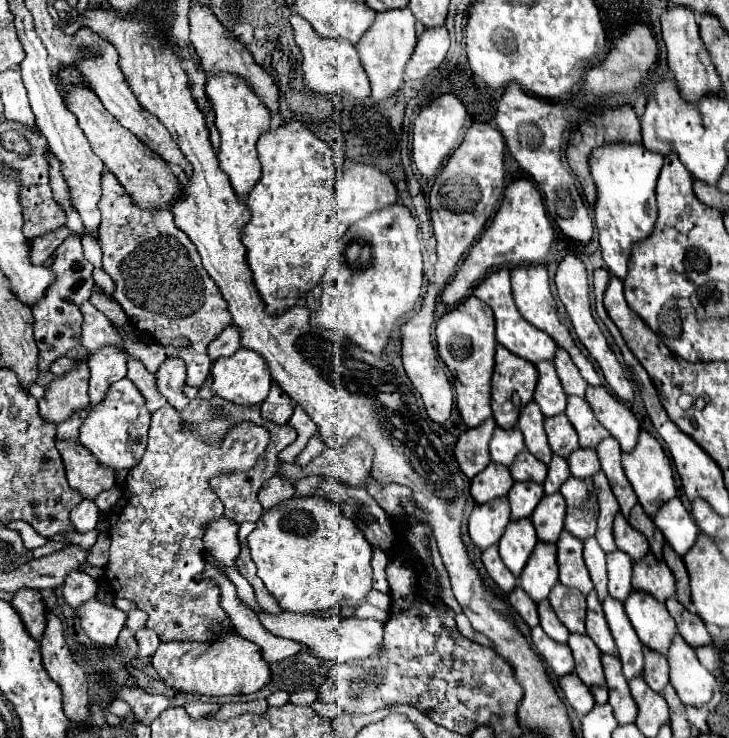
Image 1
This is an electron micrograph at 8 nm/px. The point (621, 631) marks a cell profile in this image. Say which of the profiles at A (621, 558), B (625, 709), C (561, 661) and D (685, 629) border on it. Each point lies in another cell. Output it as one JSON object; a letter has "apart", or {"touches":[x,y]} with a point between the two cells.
{"A":{"touches":[615,598]},"B":{"touches":[622,668]},"C":"apart","D":"apart"}

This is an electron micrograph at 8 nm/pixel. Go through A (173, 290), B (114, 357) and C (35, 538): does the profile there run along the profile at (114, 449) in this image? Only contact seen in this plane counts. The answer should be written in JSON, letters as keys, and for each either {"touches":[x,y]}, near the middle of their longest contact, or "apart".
{"A":"apart","B":{"touches":[107,391]},"C":"apart"}

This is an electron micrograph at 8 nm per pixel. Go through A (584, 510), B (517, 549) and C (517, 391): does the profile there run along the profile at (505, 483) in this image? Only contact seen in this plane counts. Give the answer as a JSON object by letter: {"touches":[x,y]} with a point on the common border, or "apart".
{"A":"apart","B":"apart","C":"apart"}

